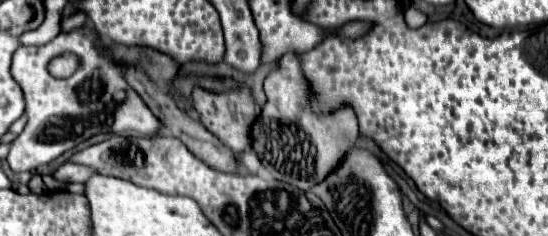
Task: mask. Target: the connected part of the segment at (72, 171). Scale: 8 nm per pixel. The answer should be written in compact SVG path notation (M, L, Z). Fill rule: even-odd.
M67 162L67 164L63 164L53 176L55 176L57 180L63 180L63 182L69 184L69 182L83 182L83 180L89 180L89 176L95 176L95 174L99 174L95 168Z

